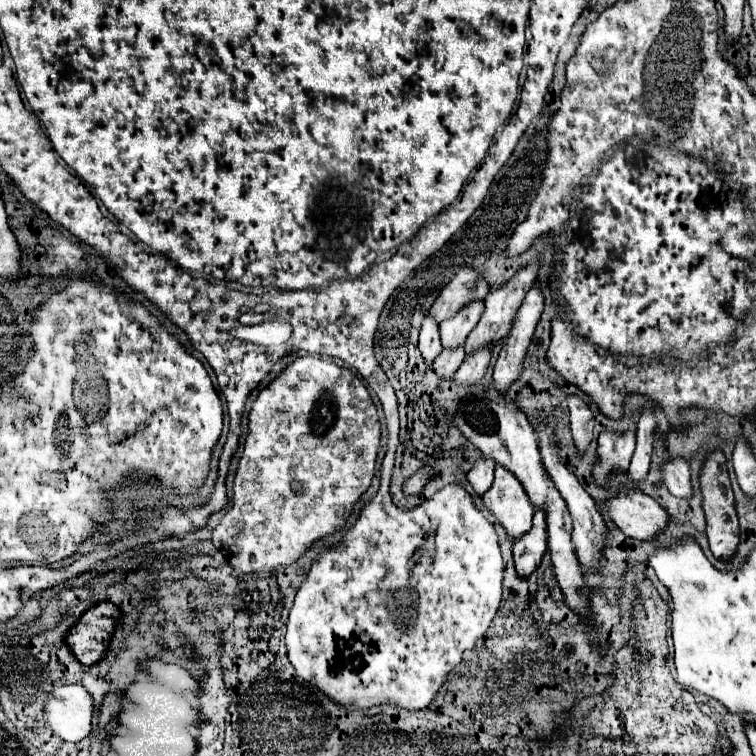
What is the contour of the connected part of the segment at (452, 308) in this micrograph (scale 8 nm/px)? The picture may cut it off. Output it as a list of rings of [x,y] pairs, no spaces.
[[[464,266],[442,288],[442,292],[438,294],[430,312],[438,322],[442,322],[442,320],[454,316],[468,302],[484,300],[488,290],[490,290],[490,286],[488,286],[488,282],[484,282],[480,272],[474,270],[472,266]]]

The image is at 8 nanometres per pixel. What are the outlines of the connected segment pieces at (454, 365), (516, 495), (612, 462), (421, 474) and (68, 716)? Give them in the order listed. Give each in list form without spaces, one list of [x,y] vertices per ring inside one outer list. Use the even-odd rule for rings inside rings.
[[[456,346],[456,350],[442,350],[432,366],[442,378],[452,378],[462,360],[464,360],[464,346]]]
[[[496,466],[494,484],[482,498],[510,538],[518,538],[532,528],[534,506],[528,502],[528,494],[524,494],[520,480],[504,466]]]
[[[636,420],[630,422],[626,432],[604,430],[598,436],[598,464],[594,466],[596,484],[604,484],[610,470],[628,470],[630,458],[634,454],[636,440]]]
[[[424,468],[424,470],[418,470],[412,478],[408,478],[408,482],[404,484],[404,494],[412,496],[412,494],[420,494],[422,486],[426,484],[426,480],[432,476],[432,470]]]
[[[80,684],[56,686],[46,700],[44,718],[66,742],[80,742],[92,730],[92,696]]]

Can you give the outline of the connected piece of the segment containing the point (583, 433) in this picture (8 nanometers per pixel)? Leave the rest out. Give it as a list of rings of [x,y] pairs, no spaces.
[[[576,394],[568,396],[568,410],[570,410],[570,428],[572,438],[576,442],[578,452],[584,452],[586,446],[592,442],[592,430],[594,430],[594,414],[590,406],[578,398]]]

